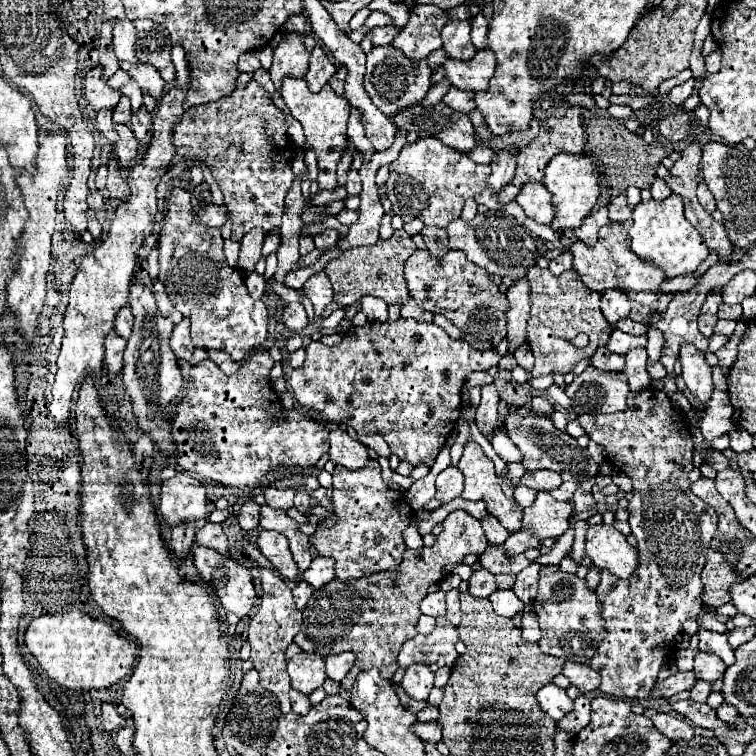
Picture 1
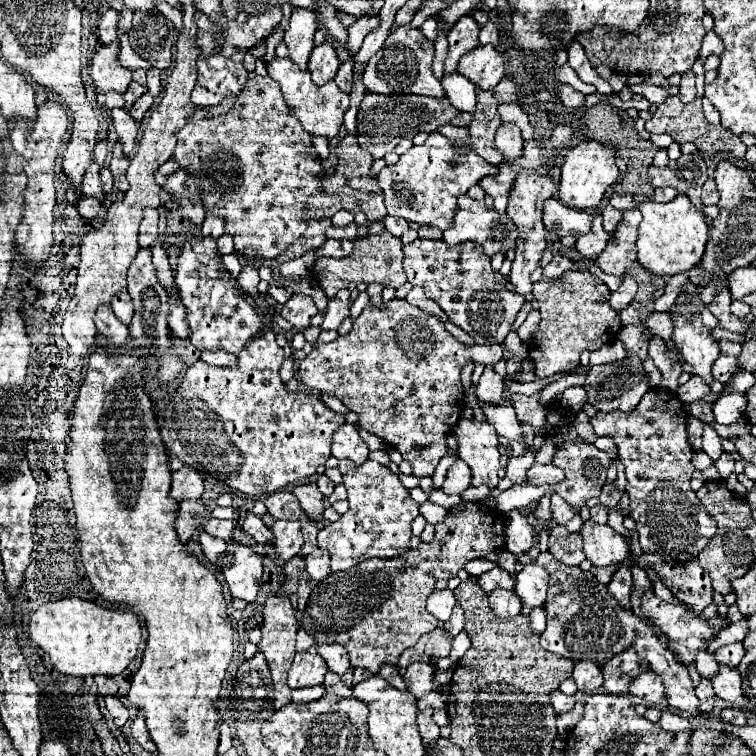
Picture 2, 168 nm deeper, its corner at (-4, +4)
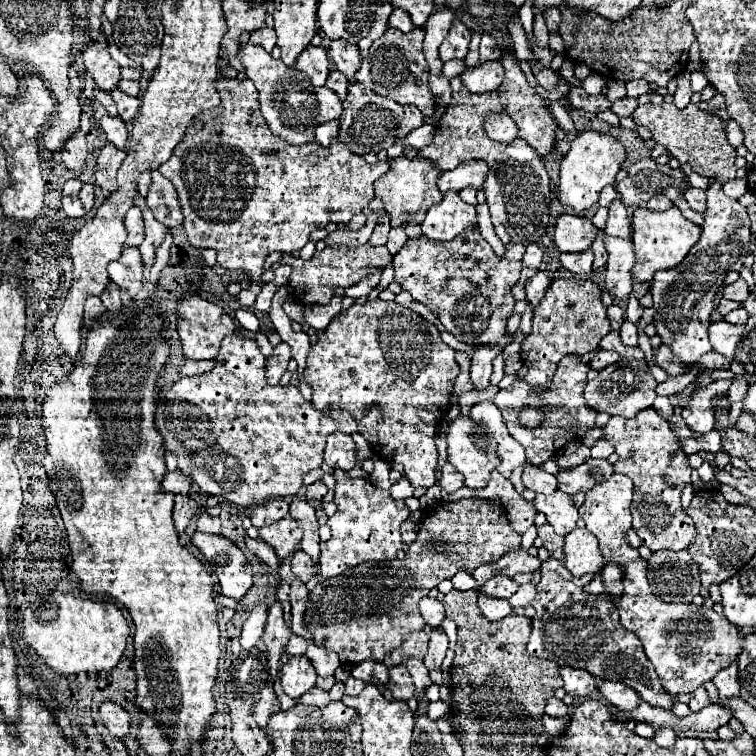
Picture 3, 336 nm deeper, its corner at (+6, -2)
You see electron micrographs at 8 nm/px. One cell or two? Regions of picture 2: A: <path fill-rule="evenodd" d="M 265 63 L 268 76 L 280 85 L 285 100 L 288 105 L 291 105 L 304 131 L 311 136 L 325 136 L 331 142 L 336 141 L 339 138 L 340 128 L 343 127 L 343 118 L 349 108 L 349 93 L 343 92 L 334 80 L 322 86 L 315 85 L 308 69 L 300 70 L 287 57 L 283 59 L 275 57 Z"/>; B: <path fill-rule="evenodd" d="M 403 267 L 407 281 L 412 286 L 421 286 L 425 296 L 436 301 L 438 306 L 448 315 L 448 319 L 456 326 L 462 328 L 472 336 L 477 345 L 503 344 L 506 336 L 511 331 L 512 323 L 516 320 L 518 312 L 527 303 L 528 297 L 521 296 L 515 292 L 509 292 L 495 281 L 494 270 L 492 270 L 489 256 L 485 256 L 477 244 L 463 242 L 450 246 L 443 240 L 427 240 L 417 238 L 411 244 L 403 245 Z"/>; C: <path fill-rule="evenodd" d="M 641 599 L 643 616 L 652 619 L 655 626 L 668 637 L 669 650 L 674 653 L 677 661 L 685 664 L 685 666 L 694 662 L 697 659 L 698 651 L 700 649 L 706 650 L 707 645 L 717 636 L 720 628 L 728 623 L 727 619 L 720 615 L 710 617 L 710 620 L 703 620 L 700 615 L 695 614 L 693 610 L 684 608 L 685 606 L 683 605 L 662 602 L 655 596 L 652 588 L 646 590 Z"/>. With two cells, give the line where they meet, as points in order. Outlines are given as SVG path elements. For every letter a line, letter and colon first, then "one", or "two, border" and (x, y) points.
A: one
B: one
C: one

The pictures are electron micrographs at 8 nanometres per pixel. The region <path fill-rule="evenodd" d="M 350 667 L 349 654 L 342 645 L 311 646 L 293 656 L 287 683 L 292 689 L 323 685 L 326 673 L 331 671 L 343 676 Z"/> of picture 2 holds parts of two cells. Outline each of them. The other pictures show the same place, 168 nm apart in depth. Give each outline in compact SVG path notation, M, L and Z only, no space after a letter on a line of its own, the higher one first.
M335 643L317 645L317 652L320 653L320 657L326 662L329 671L343 676L350 670L349 654L342 645Z
M317 645L308 650L296 652L287 675L288 686L292 689L323 685L329 672L326 662L317 652Z

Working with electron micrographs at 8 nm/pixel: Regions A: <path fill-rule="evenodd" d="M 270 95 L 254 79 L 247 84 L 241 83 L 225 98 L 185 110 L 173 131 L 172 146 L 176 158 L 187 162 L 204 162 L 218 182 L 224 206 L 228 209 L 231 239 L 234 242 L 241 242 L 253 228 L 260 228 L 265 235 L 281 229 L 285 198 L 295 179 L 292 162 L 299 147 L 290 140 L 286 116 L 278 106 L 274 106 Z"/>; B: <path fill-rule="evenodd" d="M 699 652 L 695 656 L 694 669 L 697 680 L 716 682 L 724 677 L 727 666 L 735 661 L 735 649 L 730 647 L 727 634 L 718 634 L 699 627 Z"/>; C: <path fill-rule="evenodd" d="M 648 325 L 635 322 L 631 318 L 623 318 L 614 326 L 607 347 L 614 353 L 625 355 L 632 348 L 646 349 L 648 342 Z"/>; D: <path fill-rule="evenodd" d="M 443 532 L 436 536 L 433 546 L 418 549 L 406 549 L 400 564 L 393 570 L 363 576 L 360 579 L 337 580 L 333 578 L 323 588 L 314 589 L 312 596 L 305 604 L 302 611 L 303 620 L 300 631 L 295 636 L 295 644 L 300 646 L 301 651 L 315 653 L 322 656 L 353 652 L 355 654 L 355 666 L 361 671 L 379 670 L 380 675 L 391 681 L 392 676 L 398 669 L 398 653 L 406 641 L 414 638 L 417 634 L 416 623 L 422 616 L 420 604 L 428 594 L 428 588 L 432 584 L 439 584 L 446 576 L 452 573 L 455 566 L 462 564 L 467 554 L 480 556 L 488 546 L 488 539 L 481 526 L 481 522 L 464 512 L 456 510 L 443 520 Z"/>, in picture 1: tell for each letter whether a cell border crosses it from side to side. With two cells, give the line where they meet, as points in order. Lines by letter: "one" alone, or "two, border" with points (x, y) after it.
A: one
B: two, border (700, 651), (703, 650), (717, 655), (726, 666)
C: two, border (614, 326), (630, 334), (645, 334)
D: one

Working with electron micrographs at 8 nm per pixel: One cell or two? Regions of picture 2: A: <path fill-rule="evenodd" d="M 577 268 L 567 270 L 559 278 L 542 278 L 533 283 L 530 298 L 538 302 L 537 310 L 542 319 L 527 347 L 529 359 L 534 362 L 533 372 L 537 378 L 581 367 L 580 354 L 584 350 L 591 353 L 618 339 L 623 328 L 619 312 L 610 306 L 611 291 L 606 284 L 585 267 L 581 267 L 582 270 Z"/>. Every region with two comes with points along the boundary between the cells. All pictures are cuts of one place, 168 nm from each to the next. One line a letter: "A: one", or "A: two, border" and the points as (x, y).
A: one

